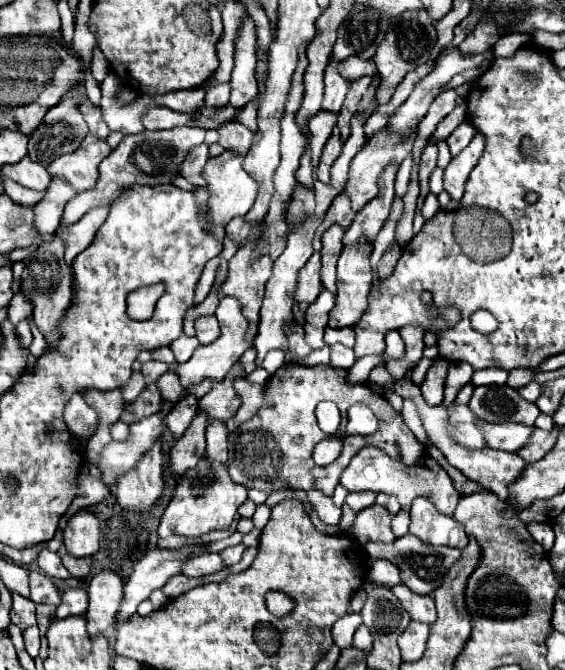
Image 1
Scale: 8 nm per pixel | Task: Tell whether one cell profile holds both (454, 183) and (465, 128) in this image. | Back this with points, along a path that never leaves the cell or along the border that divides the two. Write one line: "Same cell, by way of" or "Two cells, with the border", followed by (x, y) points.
Two cells, with the border (452, 157), (456, 157), (461, 153), (478, 132)

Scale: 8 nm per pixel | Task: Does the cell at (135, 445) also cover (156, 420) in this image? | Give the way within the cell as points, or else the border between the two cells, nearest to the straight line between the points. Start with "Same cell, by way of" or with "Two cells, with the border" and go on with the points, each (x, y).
Same cell, by way of (146, 432)

